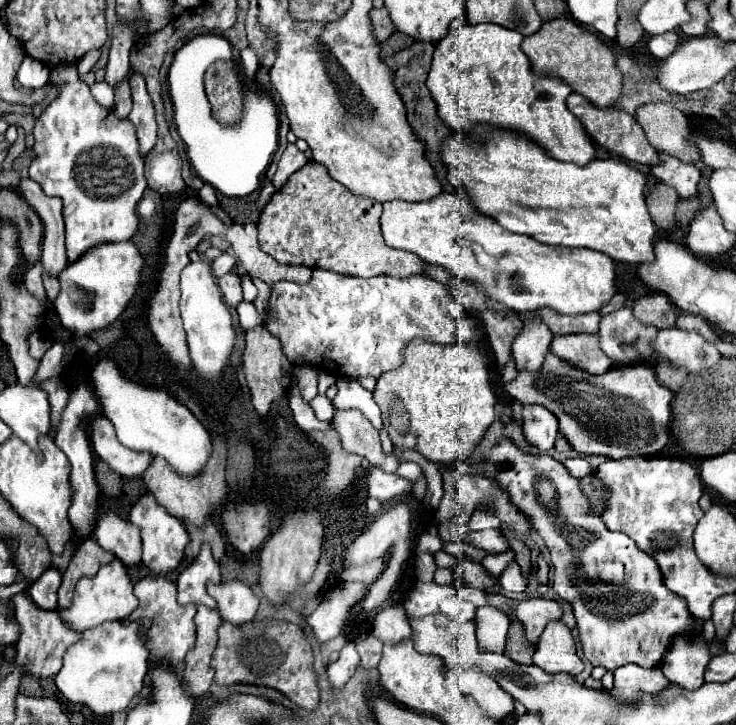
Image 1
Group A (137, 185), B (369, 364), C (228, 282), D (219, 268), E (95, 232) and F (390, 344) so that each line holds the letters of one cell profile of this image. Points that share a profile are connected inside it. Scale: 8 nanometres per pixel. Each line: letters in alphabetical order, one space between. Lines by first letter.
A E
B F
C
D

